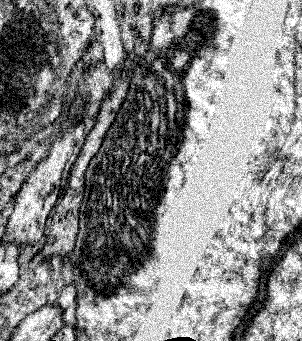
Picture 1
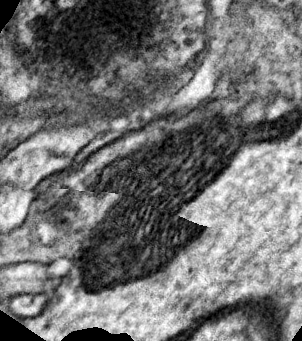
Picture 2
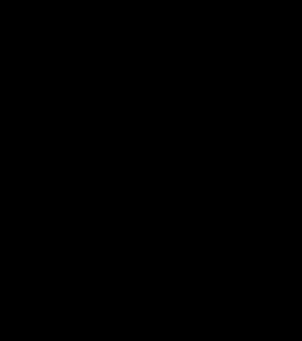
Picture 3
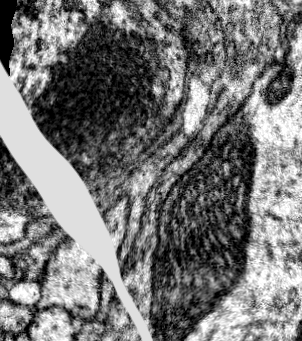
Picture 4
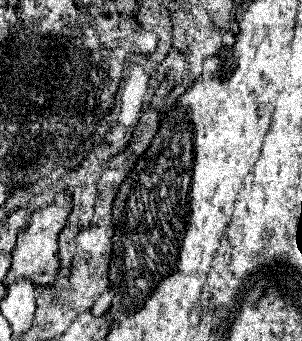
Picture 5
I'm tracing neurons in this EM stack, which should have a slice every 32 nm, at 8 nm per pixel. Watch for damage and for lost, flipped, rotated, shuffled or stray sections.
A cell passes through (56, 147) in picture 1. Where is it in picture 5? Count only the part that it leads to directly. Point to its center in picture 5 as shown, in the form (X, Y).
(35, 258)

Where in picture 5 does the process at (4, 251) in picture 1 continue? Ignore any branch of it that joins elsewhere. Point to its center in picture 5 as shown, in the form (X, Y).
(18, 307)

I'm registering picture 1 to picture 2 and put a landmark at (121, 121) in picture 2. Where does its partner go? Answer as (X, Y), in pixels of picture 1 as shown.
(79, 130)

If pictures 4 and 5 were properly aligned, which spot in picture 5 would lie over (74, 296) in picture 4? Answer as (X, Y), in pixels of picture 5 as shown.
(36, 260)

